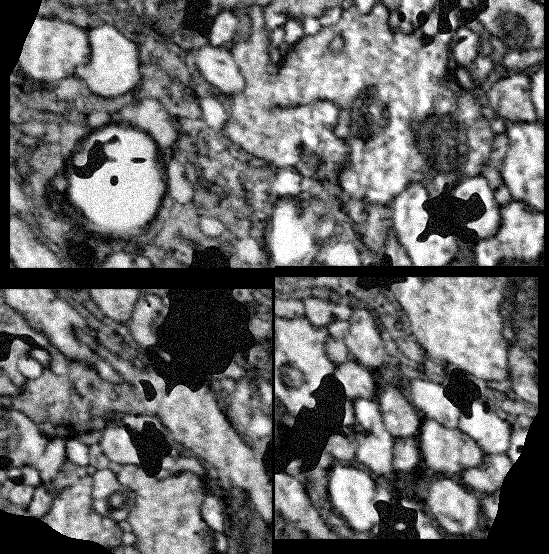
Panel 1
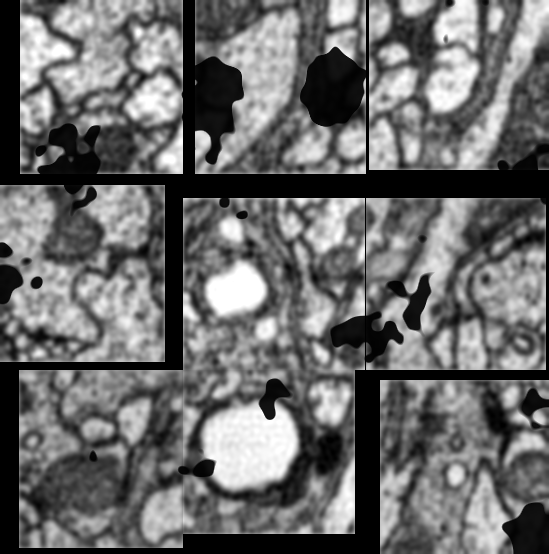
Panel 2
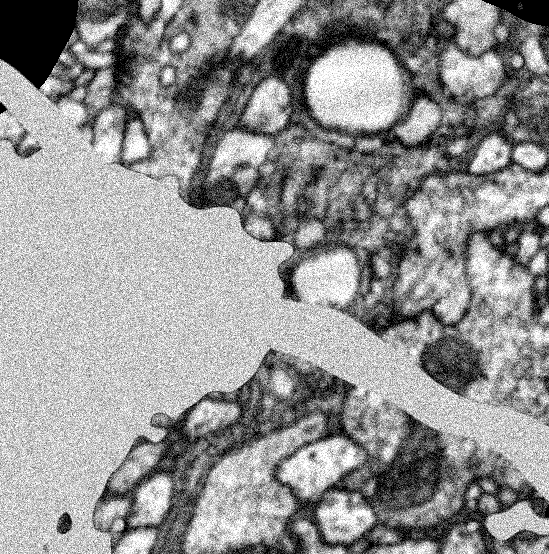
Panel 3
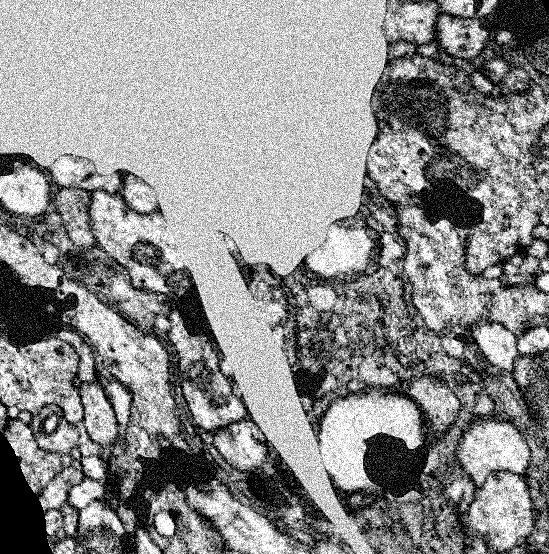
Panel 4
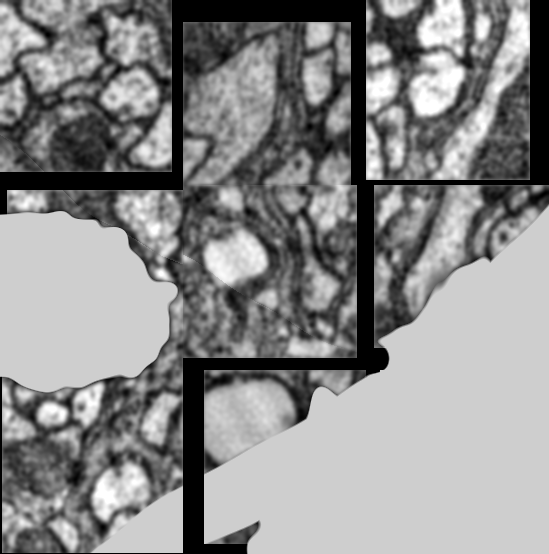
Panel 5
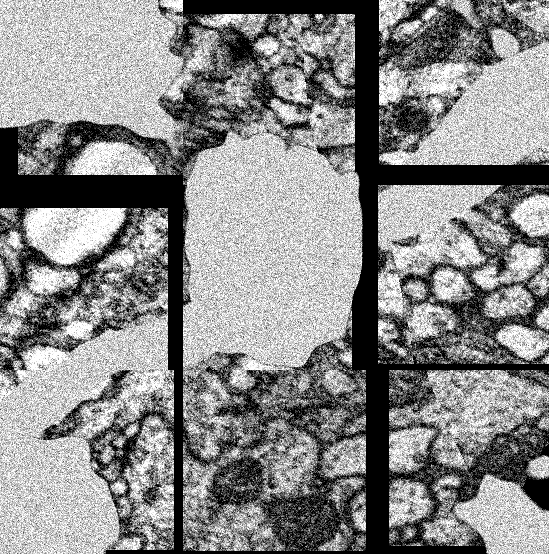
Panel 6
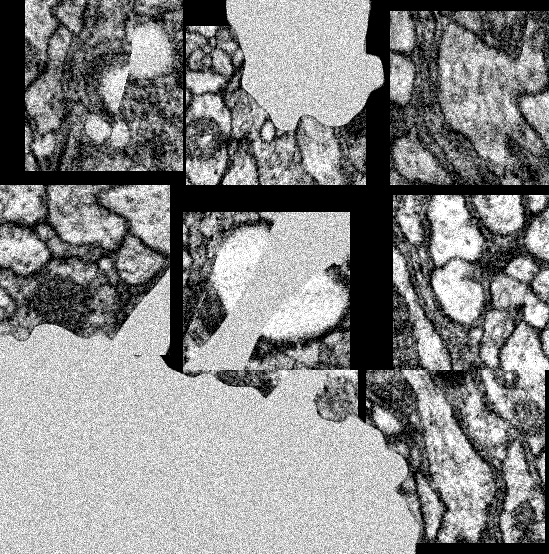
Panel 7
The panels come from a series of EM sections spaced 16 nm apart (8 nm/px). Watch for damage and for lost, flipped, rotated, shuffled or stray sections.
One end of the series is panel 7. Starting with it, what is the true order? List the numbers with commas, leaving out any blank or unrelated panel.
7, 1, 6, 4, 2, 5, 3

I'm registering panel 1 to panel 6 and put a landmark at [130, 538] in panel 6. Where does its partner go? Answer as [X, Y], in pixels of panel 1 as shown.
[359, 1]

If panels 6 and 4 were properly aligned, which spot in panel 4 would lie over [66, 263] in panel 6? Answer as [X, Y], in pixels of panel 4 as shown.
[412, 406]

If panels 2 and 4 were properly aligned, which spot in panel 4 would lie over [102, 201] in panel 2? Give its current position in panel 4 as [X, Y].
[408, 150]

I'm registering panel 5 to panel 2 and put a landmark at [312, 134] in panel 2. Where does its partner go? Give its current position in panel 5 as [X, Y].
[294, 162]

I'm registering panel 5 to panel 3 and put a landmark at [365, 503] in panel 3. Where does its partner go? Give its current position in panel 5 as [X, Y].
[113, 115]

